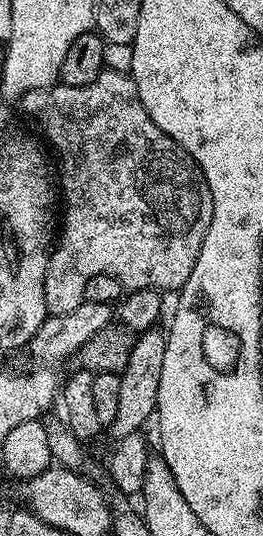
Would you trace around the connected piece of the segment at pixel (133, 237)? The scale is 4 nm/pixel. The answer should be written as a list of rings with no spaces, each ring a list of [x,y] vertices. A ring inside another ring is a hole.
[[[109,69],[100,73],[92,85],[76,85],[75,87],[64,87],[55,85],[36,89],[24,93],[20,100],[20,106],[38,122],[40,130],[46,134],[45,142],[58,150],[58,163],[62,166],[60,171],[60,195],[66,198],[66,212],[60,215],[60,238],[56,246],[50,252],[50,260],[46,266],[46,276],[44,277],[44,301],[49,314],[63,315],[72,313],[76,305],[84,302],[84,285],[89,278],[97,277],[100,274],[107,274],[108,277],[117,277],[122,282],[123,288],[130,291],[140,289],[153,289],[159,293],[166,291],[177,292],[188,281],[192,269],[196,265],[196,257],[200,257],[200,249],[204,245],[204,237],[208,233],[208,225],[212,221],[212,209],[214,208],[214,198],[206,184],[206,178],[196,160],[185,151],[152,117],[148,117],[148,109],[144,109],[144,101],[140,101],[140,93],[136,89],[136,81],[130,78],[127,72],[111,71]]]

